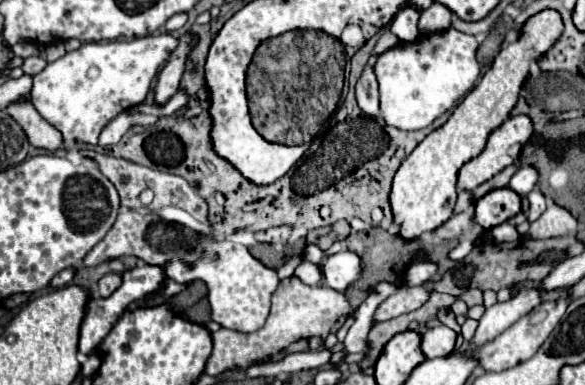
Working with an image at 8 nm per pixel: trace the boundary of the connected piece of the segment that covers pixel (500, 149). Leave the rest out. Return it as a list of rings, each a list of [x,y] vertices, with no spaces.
[[[511,115],[499,129],[495,129],[481,155],[467,161],[459,169],[459,187],[473,191],[489,181],[501,169],[517,161],[523,145],[533,133],[533,121],[527,115]]]

